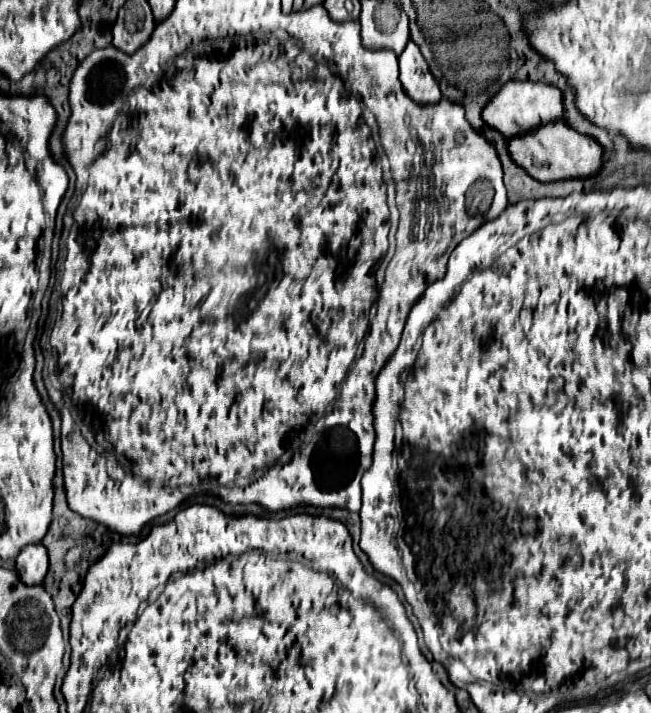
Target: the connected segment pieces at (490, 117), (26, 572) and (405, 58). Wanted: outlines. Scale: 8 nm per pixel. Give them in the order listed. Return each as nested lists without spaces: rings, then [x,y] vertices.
[[[509,81],[503,85],[503,89],[487,103],[483,109],[483,119],[487,125],[501,131],[507,139],[513,135],[521,135],[523,131],[531,131],[535,127],[541,127],[543,123],[563,121],[563,97],[561,91],[553,85],[545,83],[533,83],[533,81]]]
[[[37,543],[37,545],[27,545],[19,557],[17,557],[17,573],[23,583],[27,585],[37,585],[43,583],[47,575],[49,559],[47,559],[47,549]]]
[[[409,41],[399,55],[399,79],[405,93],[415,103],[439,103],[439,97],[443,97],[439,81],[429,73],[429,67],[413,41]]]

